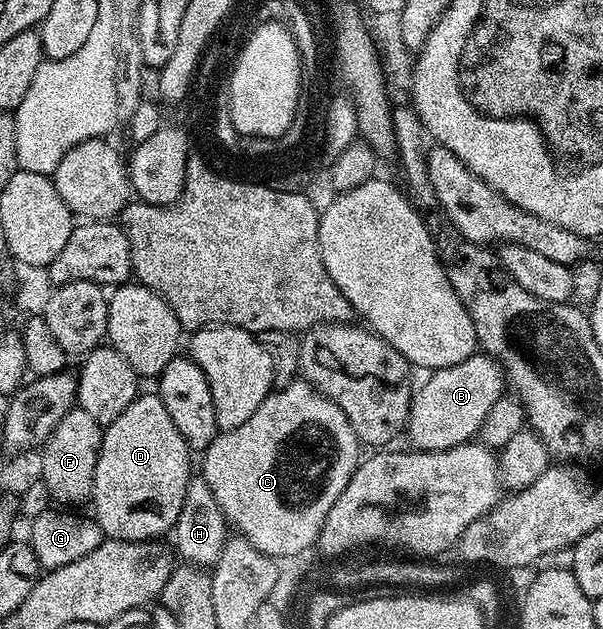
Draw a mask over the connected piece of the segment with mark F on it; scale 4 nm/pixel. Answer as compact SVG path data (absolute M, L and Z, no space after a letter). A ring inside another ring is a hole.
M79 406L71 408L61 421L57 421L57 429L43 444L41 454L43 454L43 472L41 478L45 485L49 485L49 493L56 504L66 505L75 509L78 503L92 502L93 477L97 469L97 457L101 449L104 428L85 409Z

